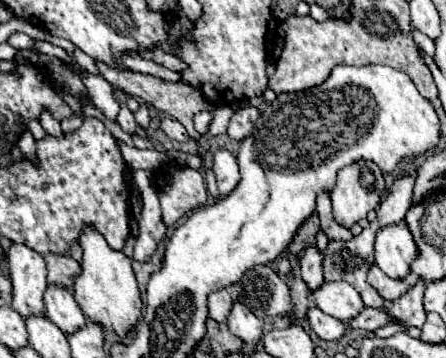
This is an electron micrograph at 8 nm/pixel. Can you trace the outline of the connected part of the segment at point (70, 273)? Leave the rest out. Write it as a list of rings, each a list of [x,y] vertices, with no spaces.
[[[57,254],[45,256],[45,262],[47,262],[47,270],[49,270],[49,284],[71,290],[75,278],[81,274],[81,266],[73,258],[57,256]]]

